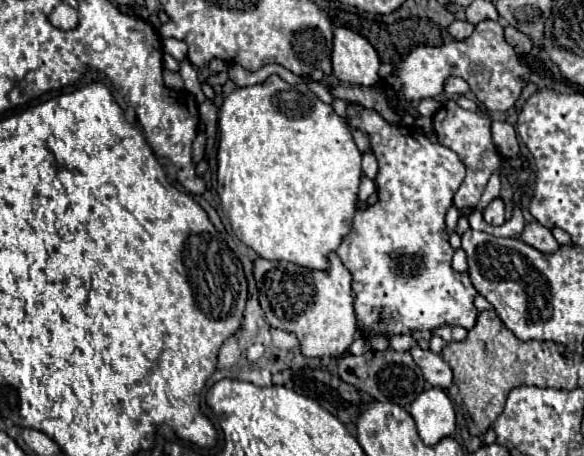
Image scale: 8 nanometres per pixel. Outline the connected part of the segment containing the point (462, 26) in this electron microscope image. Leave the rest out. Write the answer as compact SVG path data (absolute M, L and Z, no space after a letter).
M454 21L450 27L448 27L448 33L454 37L454 39L466 39L468 35L472 35L474 31L474 25L468 23L468 21Z

